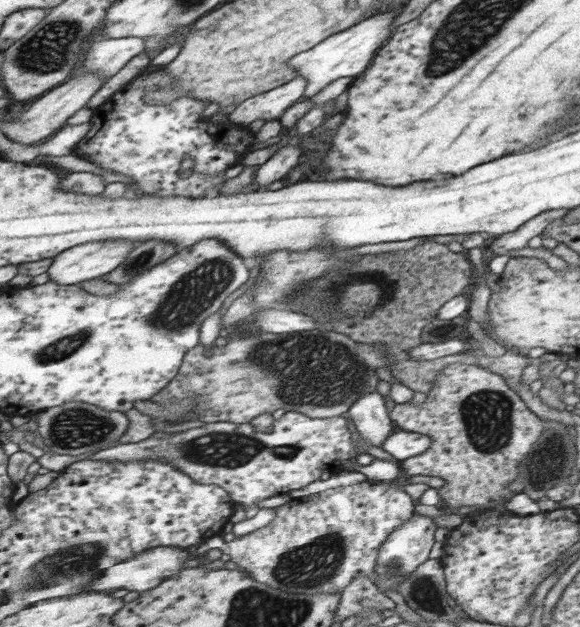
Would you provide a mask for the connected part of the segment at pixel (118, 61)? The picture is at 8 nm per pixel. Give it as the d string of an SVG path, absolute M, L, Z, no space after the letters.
M139 37L106 38L92 47L86 59L86 73L98 71L106 79L116 75L132 57L145 51L145 39Z

